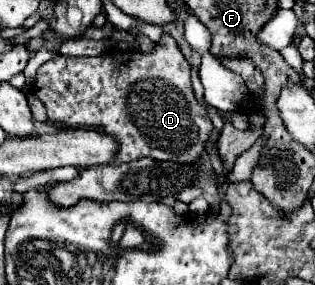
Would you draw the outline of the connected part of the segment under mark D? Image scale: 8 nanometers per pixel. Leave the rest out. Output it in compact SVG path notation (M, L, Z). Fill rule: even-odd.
M164 33L160 43L154 45L150 53L132 51L132 57L122 51L124 61L114 61L114 51L106 51L98 57L66 57L54 55L46 61L34 79L34 95L44 103L50 121L64 127L94 127L122 141L120 153L112 163L128 163L140 157L152 157L156 161L196 161L202 155L208 135L212 131L212 121L204 107L198 105L192 81L190 65L182 55L178 43L172 35Z

